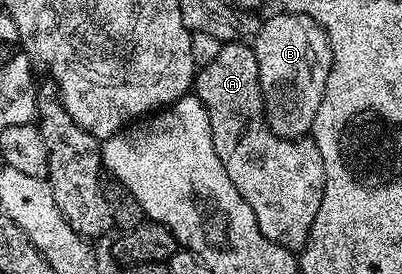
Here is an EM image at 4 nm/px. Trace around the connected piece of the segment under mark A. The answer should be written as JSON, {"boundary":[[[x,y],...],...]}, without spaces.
{"boundary":[[[241,40],[226,42],[222,45],[221,51],[215,60],[206,66],[200,67],[195,74],[195,96],[200,102],[205,103],[205,111],[209,117],[211,124],[211,136],[215,144],[215,152],[219,156],[222,168],[227,172],[227,176],[231,176],[231,184],[235,184],[235,188],[239,192],[239,196],[243,196],[243,200],[251,208],[251,212],[255,212],[257,223],[259,224],[259,232],[263,232],[263,236],[267,236],[267,240],[271,240],[275,244],[279,244],[283,248],[299,252],[305,247],[305,242],[309,238],[309,229],[315,220],[315,216],[319,212],[319,208],[323,204],[323,184],[325,183],[325,173],[323,172],[323,156],[319,156],[319,148],[313,143],[312,137],[306,136],[299,139],[280,138],[275,136],[275,132],[271,132],[271,128],[265,122],[265,101],[261,99],[261,85],[259,85],[259,64],[255,60],[255,52],[252,45],[246,44]]]}

